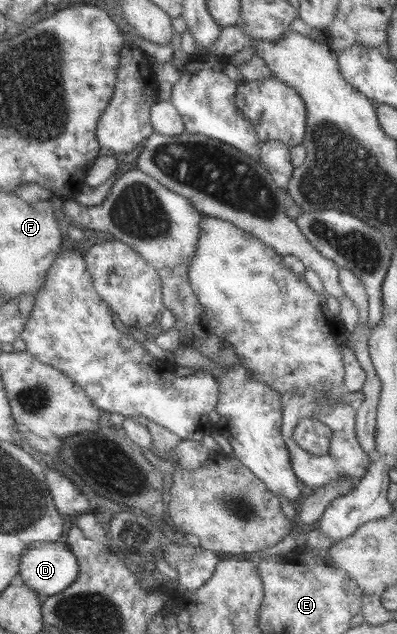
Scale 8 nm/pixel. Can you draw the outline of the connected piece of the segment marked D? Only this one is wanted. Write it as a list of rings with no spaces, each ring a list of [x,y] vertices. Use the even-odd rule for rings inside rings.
[[[43,541],[24,553],[18,581],[45,598],[71,587],[80,573],[79,559],[67,541]]]

